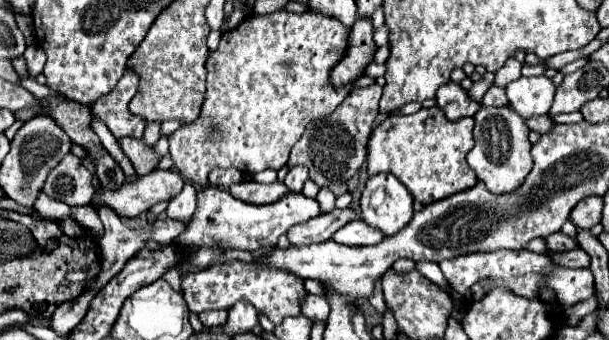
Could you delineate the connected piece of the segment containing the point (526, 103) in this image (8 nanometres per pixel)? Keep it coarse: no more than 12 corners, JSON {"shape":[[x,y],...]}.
{"shape":[[521,77],[505,91],[525,119],[547,115],[555,85],[549,77]]}

